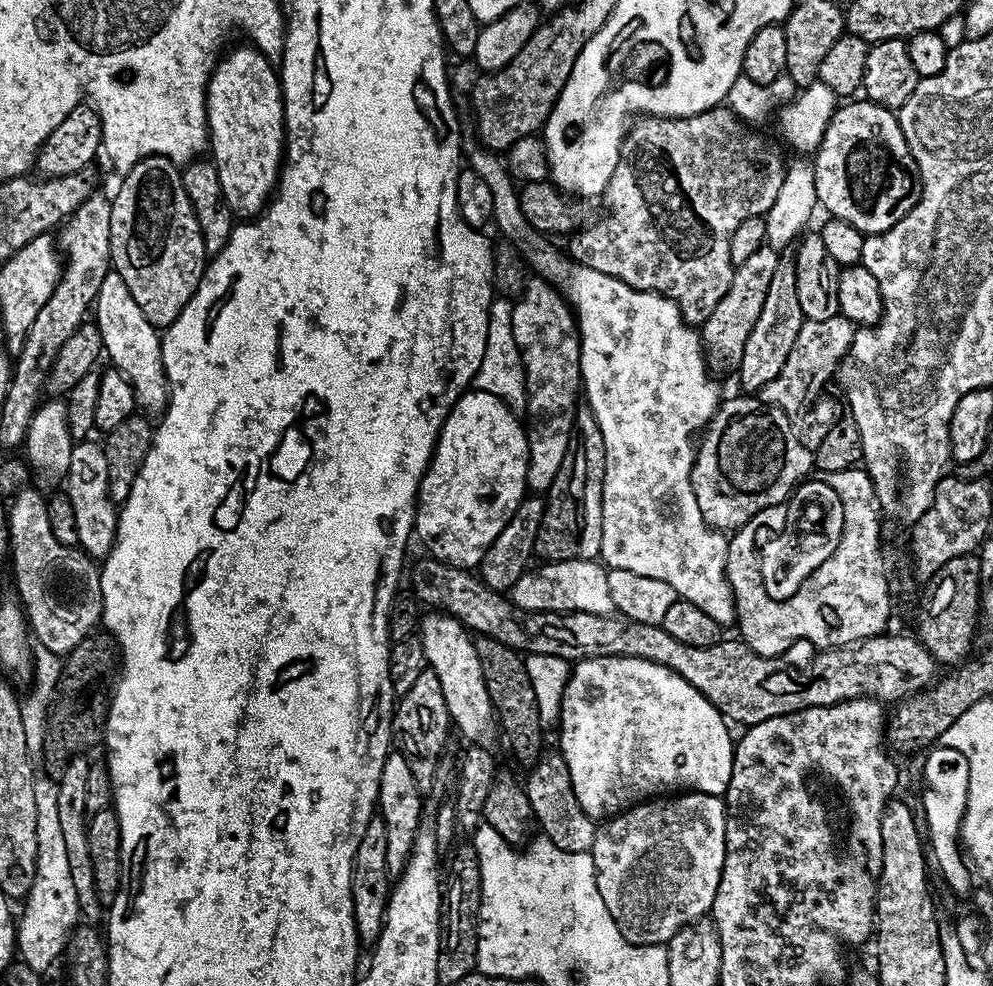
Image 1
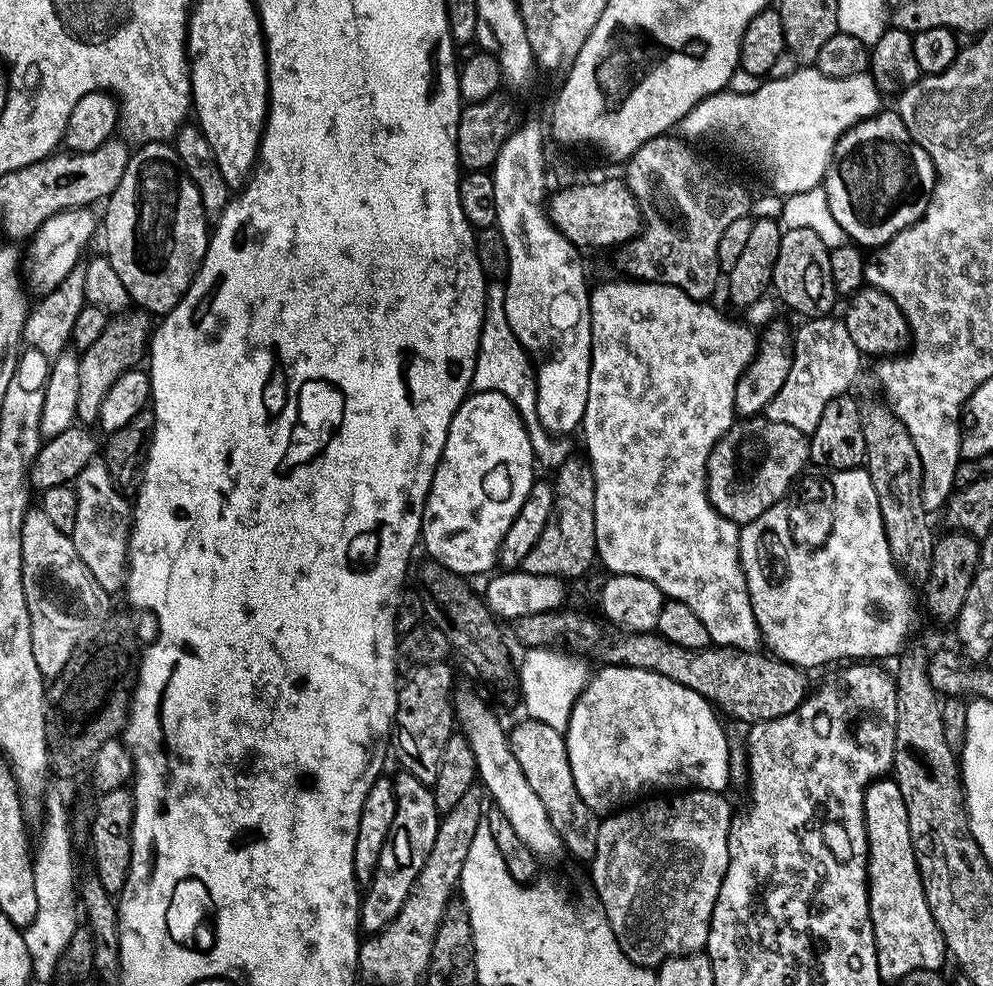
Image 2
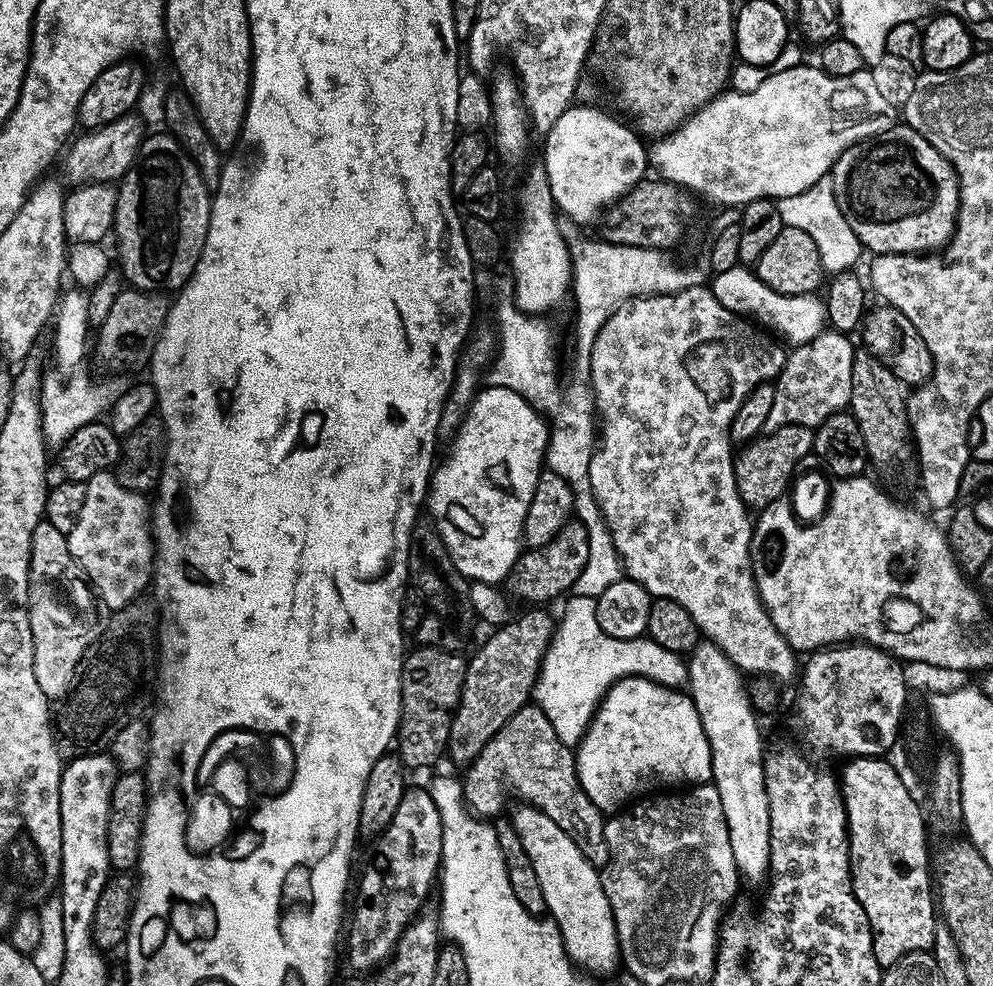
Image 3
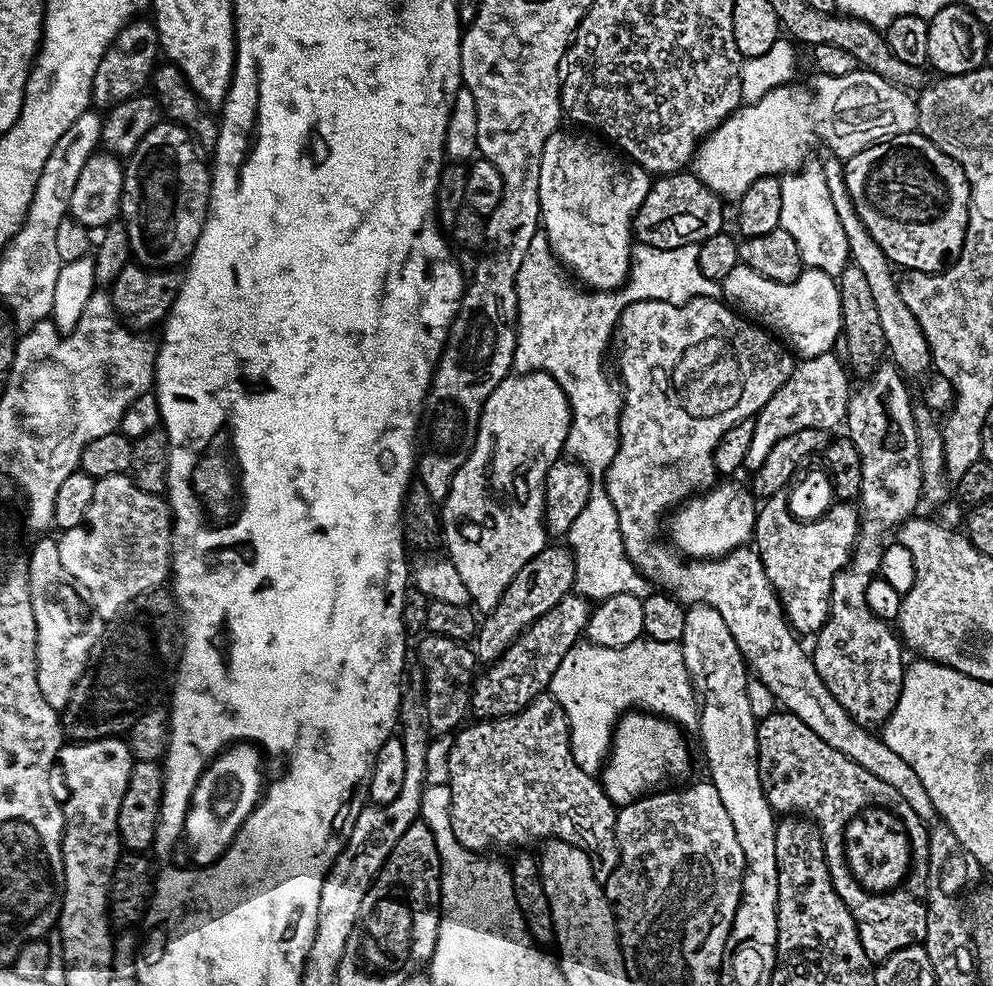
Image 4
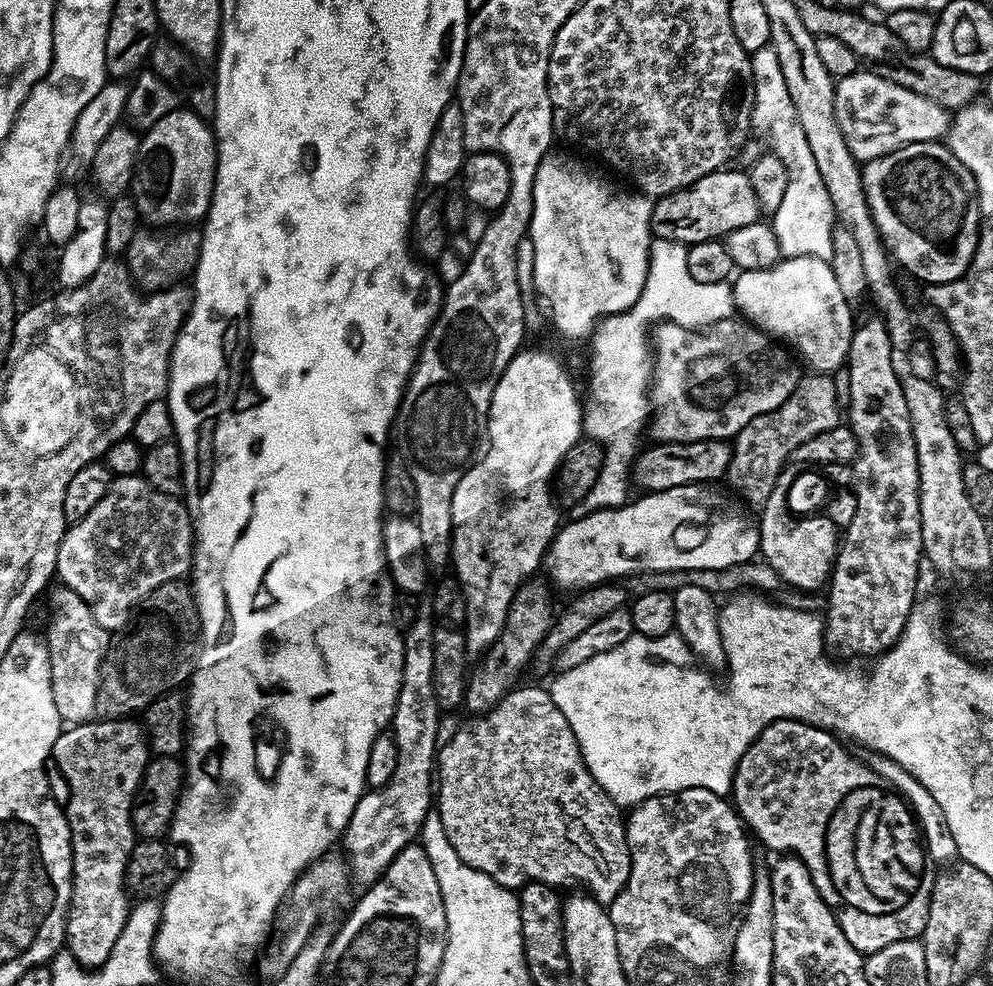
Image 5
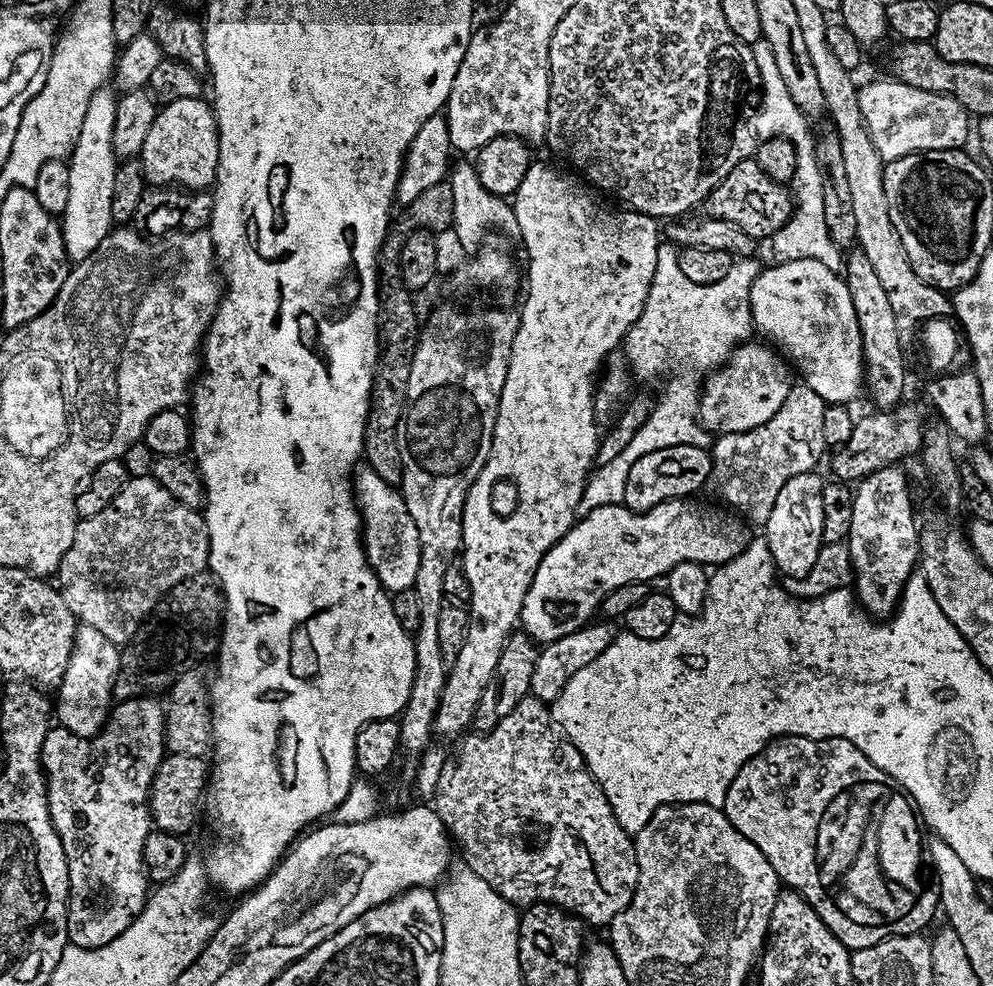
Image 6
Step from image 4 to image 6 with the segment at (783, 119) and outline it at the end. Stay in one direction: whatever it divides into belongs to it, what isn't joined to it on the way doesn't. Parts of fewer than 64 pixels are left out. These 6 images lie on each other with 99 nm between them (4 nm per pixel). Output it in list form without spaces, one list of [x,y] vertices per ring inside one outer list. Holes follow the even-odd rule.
[[[872,80],[869,84],[861,83],[858,88],[858,106],[862,110],[864,125],[872,136],[874,146],[884,161],[897,160],[906,154],[929,152],[930,150],[946,150],[947,148],[963,149],[964,139],[968,136],[968,120],[970,113],[954,98],[934,94],[926,90],[918,90],[914,86],[906,86],[901,80]]]

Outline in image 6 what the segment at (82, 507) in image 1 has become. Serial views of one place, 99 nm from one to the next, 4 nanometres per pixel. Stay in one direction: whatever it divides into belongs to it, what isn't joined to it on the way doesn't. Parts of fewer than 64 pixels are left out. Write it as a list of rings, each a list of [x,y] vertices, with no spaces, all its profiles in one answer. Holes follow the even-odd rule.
[[[133,476],[129,479],[126,486],[122,486],[122,490],[118,490],[118,498],[114,498],[114,502],[110,502],[110,506],[106,506],[106,510],[94,514],[94,518],[86,518],[77,523],[74,542],[70,546],[70,550],[66,550],[66,554],[60,563],[58,587],[60,593],[66,598],[66,606],[76,615],[77,621],[80,624],[94,626],[94,630],[99,630],[101,634],[106,634],[106,638],[110,638],[110,642],[114,642],[118,646],[123,646],[129,640],[133,640],[136,637],[136,631],[151,616],[152,609],[159,604],[160,599],[170,589],[178,586],[178,582],[182,582],[194,574],[205,571],[207,568],[208,531],[204,525],[203,515],[197,509],[191,508],[190,506],[182,506],[182,502],[178,502],[178,498],[174,498],[174,494],[170,494],[170,490],[166,490],[160,483],[153,480],[151,476]]]

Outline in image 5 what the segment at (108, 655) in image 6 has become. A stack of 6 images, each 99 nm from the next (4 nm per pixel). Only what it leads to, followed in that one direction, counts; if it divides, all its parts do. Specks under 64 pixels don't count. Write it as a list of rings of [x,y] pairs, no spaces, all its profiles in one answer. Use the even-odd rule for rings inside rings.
[[[56,586],[47,596],[48,604],[52,607],[46,643],[50,654],[54,706],[58,706],[58,714],[65,725],[83,724],[93,719],[96,710],[100,667],[108,652],[110,632],[109,629],[98,626],[90,606],[86,606],[84,599],[74,594],[74,590]]]

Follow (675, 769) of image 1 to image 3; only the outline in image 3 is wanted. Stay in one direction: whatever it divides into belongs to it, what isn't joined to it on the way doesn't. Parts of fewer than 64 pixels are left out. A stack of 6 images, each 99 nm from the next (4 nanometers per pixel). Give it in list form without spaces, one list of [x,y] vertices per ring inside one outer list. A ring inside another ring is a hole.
[[[624,676],[608,687],[574,755],[576,773],[582,790],[586,790],[586,798],[590,798],[597,810],[605,814],[621,811],[633,799],[631,796],[635,792],[652,794],[677,786],[699,786],[709,783],[712,778],[710,742],[706,738],[706,730],[702,730],[702,718],[698,718],[691,695],[687,691],[647,680],[645,676]]]

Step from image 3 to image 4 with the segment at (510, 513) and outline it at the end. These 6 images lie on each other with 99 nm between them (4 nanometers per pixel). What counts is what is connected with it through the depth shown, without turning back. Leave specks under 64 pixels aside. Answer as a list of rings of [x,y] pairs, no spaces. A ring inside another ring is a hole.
[[[545,372],[509,374],[490,394],[490,398],[486,398],[474,446],[470,450],[466,462],[462,462],[458,474],[454,474],[454,478],[450,482],[450,490],[438,508],[438,515],[442,525],[442,544],[443,547],[448,547],[448,552],[446,552],[447,559],[452,561],[452,564],[458,570],[458,574],[462,574],[462,582],[466,582],[466,590],[470,590],[472,604],[477,613],[487,614],[492,612],[494,606],[498,606],[498,598],[502,598],[506,586],[510,586],[510,578],[514,578],[514,574],[518,574],[518,570],[522,570],[522,566],[526,566],[526,562],[530,562],[530,558],[534,558],[534,554],[538,554],[546,546],[544,483],[552,463],[561,459],[571,421],[572,408],[568,405],[568,399],[562,390],[562,386],[558,386],[558,382],[554,382],[554,378],[550,378],[550,374]]]

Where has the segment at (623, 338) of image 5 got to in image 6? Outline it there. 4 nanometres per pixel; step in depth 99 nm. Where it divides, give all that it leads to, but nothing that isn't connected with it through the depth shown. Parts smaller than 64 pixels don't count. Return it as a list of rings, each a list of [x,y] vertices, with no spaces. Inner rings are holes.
[[[661,243],[650,294],[638,322],[622,341],[631,371],[637,377],[658,375],[667,366],[672,348],[688,351],[688,364],[692,368],[719,368],[737,344],[753,335],[750,286],[762,271],[761,264],[755,260],[752,256],[741,257],[739,262],[732,264],[720,283],[695,284],[678,267],[677,249],[671,243]],[[688,372],[684,376],[684,380],[688,384],[666,385],[660,400],[658,396],[658,399],[653,403],[652,412],[646,418],[644,425],[634,434],[634,438],[630,438],[630,442],[626,442],[626,450],[622,450],[622,454],[618,454],[618,458],[612,459],[611,462],[599,465],[589,475],[588,485],[584,487],[584,493],[578,502],[577,517],[585,516],[590,510],[594,510],[598,506],[623,504],[623,490],[630,466],[633,466],[634,462],[638,461],[638,458],[644,454],[679,444],[704,446],[709,443],[709,433],[698,419],[698,388],[697,385],[692,385],[696,376],[694,373]]]

